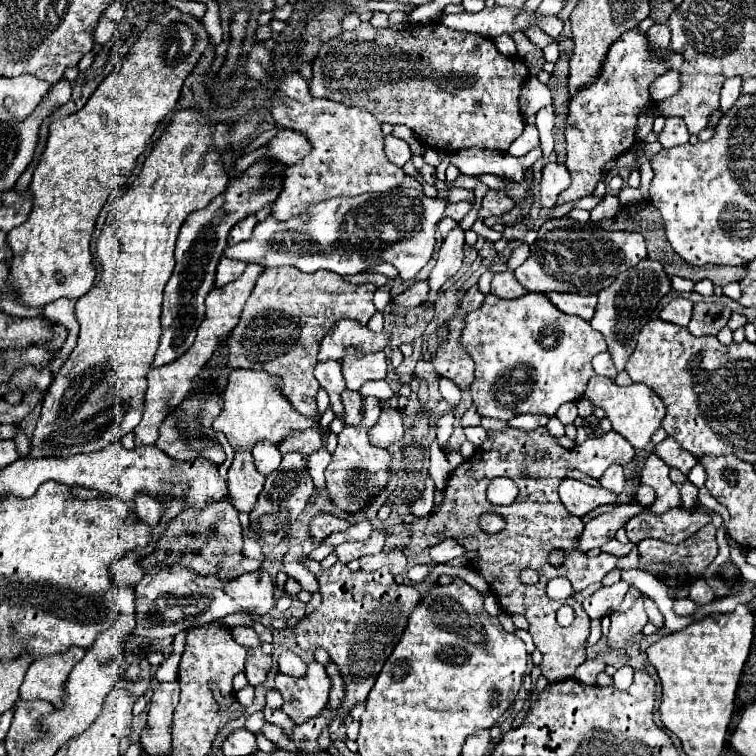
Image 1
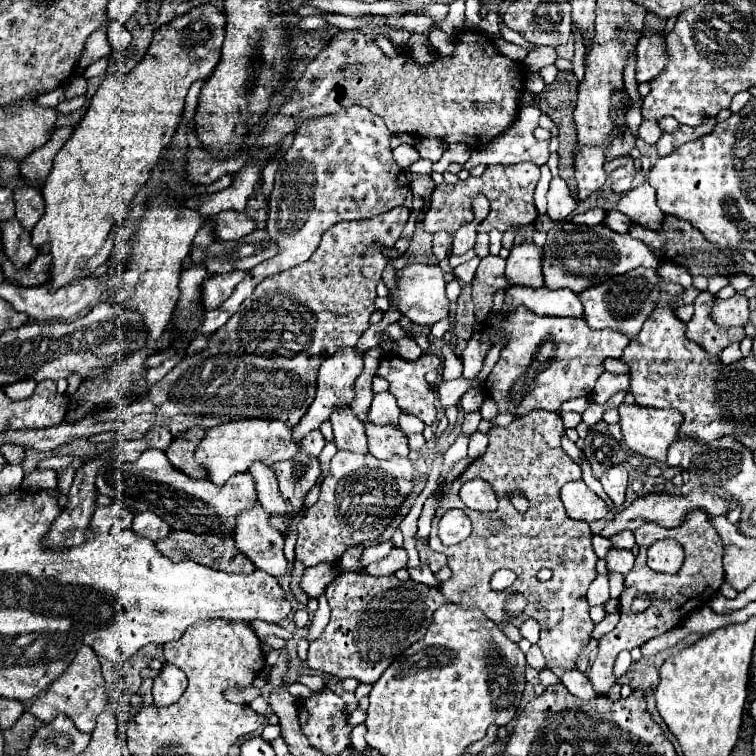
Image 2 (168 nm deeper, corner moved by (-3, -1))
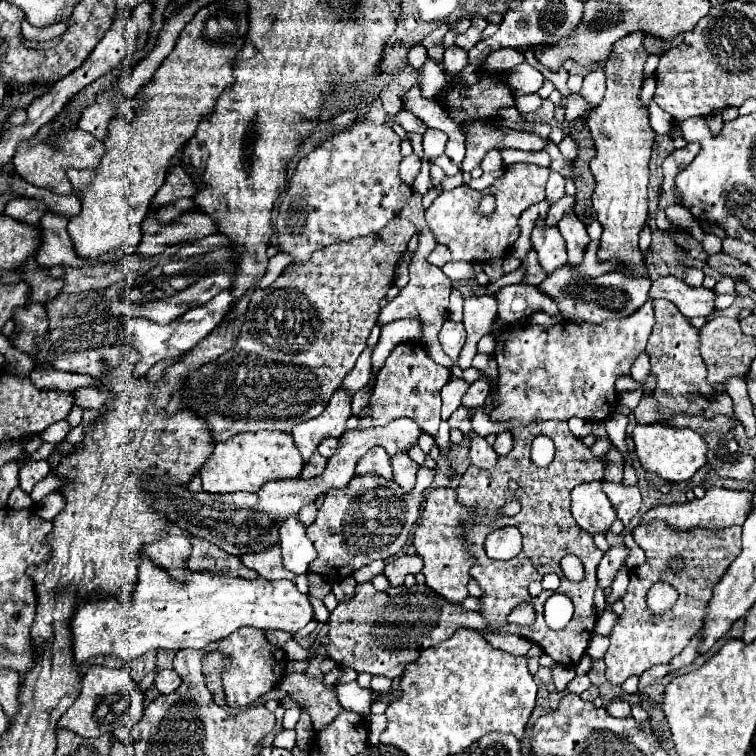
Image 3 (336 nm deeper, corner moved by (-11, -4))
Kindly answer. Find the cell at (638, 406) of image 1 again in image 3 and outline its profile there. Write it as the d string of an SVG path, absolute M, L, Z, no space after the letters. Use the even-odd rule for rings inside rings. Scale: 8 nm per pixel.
M660 422L636 424L632 432L632 440L636 444L636 456L640 464L646 470L656 472L658 476L670 482L690 480L696 474L696 470L700 470L706 464L706 442L694 430L688 430L688 428L660 426Z

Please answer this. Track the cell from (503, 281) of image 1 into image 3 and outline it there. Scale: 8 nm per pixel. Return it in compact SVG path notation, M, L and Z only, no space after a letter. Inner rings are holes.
M534 228L532 232L532 248L538 254L538 262L542 270L552 274L560 266L566 266L568 252L564 246L564 238L558 228Z

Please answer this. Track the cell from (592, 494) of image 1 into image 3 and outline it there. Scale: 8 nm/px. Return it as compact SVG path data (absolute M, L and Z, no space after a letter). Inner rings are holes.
M584 482L572 490L572 516L588 534L604 534L612 526L616 510L602 492L600 482Z

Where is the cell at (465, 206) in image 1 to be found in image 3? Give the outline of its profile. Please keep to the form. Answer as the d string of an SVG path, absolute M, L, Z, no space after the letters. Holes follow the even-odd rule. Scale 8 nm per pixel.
M436 244L436 248L428 256L428 262L432 262L434 266L444 266L446 262L450 262L450 250L444 248L442 244Z

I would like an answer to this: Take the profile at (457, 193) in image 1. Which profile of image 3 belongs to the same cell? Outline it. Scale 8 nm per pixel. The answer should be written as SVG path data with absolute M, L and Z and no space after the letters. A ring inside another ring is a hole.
M518 162L518 164L506 166L504 176L496 178L494 184L488 186L486 190L472 190L466 184L454 190L442 190L438 198L432 202L432 206L426 210L428 228L436 236L436 242L450 248L452 260L488 262L488 260L502 258L504 252L510 250L516 238L520 236L520 228L518 228L520 214L532 204L538 204L540 200L544 200L544 186L548 182L548 174L550 174L550 168ZM484 194L496 196L496 210L490 218L484 218L478 210L478 200Z

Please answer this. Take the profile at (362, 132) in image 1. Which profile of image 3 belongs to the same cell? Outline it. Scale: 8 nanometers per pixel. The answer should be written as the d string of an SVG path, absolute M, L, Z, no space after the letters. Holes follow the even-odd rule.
M358 122L348 130L342 130L326 142L318 144L306 158L298 162L276 218L278 248L280 252L292 256L292 262L288 266L300 266L300 262L308 262L308 258L316 250L322 250L324 246L330 246L334 242L378 232L400 214L400 210L410 202L412 196L412 188L404 186L398 176L398 166L402 160L400 142L402 140L398 138L398 134L386 124Z

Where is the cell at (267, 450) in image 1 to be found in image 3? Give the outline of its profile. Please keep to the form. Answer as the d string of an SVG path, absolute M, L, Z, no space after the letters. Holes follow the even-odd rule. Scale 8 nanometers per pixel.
M298 514L288 516L280 524L280 544L284 566L294 574L308 572L308 564L316 558L316 548L306 534L306 526L298 520Z

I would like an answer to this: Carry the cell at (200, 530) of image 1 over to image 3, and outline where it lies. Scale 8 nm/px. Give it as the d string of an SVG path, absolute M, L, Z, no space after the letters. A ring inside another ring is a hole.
M202 538L192 540L192 554L188 556L186 566L192 570L210 570L214 574L240 576L248 580L254 580L258 576L254 570L248 570L238 556L230 556L228 552Z

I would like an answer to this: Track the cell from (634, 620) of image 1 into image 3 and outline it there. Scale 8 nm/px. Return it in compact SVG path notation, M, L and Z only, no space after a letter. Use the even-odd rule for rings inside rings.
M650 522L636 526L632 536L636 544L646 552L646 562L630 570L630 586L624 602L624 612L620 614L618 624L610 632L610 648L604 656L606 662L606 678L612 684L624 684L624 680L632 674L642 674L654 664L668 662L682 652L682 648L690 642L690 638L702 628L704 614L708 610L708 602L712 598L712 590L716 582L724 576L728 566L740 554L740 534L742 528L726 528L726 530L674 530L666 522ZM672 556L684 558L684 572L670 572L668 560ZM658 580L672 584L678 590L678 602L664 612L662 616L654 616L646 608L646 592Z

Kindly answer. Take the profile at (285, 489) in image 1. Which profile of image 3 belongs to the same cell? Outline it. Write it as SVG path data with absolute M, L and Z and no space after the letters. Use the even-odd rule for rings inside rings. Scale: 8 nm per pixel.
M316 452L316 454L312 454L312 458L304 464L304 470L300 472L300 478L314 478L314 476L320 476L322 470L324 470L324 466L326 466L326 458Z

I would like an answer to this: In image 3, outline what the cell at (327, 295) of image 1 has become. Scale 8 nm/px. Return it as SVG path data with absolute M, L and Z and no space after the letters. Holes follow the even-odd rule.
M400 216L392 218L384 230L318 250L306 264L286 268L268 288L256 290L248 304L236 346L188 374L164 410L168 418L178 410L188 408L210 428L214 442L224 442L238 432L290 432L292 426L322 414L330 396L338 390L340 382L354 368L356 358L366 348L370 330L380 314L380 300L394 282L394 266L414 232L416 226L410 220Z

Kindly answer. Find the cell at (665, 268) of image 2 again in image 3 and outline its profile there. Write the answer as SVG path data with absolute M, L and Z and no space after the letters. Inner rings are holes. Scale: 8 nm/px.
M684 266L684 268L682 268L682 280L684 280L688 286L702 286L704 272L702 272L700 268L694 268L694 266Z

